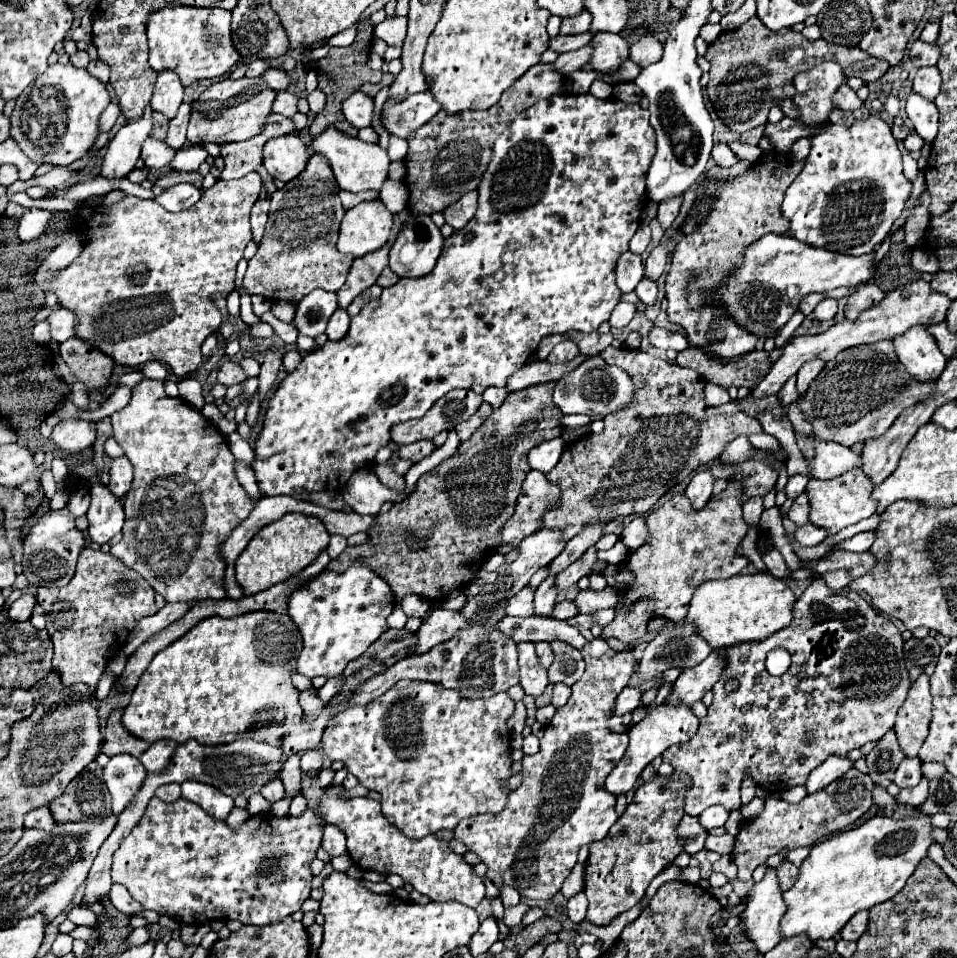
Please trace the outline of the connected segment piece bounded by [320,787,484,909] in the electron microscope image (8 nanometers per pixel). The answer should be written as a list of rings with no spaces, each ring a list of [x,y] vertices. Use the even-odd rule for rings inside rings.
[[[330,787],[320,801],[320,813],[324,823],[336,825],[348,835],[348,853],[360,869],[372,869],[384,875],[396,873],[432,901],[458,901],[476,909],[484,899],[484,883],[474,875],[472,867],[464,863],[462,855],[452,853],[448,843],[436,839],[434,835],[424,839],[404,837],[404,833],[400,833],[396,825],[390,825],[388,817],[384,817],[380,811],[380,801],[370,797],[344,799],[336,787]]]

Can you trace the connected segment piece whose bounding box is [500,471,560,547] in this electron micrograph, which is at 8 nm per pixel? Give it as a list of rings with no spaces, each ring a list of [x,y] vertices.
[[[528,471],[520,497],[516,501],[514,515],[500,531],[502,547],[516,547],[524,537],[540,529],[542,513],[552,507],[560,497],[560,489],[544,477],[540,471]]]

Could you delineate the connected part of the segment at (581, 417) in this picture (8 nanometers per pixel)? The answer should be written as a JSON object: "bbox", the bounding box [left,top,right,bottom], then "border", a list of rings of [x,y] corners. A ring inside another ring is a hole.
{"bbox":[562,414,590,429],"border":[[[585,414],[566,415],[566,417],[562,419],[562,425],[564,425],[566,429],[576,429],[576,427],[580,427],[580,425],[586,425],[586,423],[590,423],[590,416]]]}

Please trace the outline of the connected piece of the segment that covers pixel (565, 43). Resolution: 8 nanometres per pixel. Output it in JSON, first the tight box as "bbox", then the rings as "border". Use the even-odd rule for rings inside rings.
{"bbox":[548,33,592,53],"border":[[[582,33],[582,35],[556,35],[556,37],[550,37],[548,49],[556,51],[556,53],[576,51],[576,49],[582,49],[584,45],[588,45],[590,39],[592,39],[592,33]]]}

